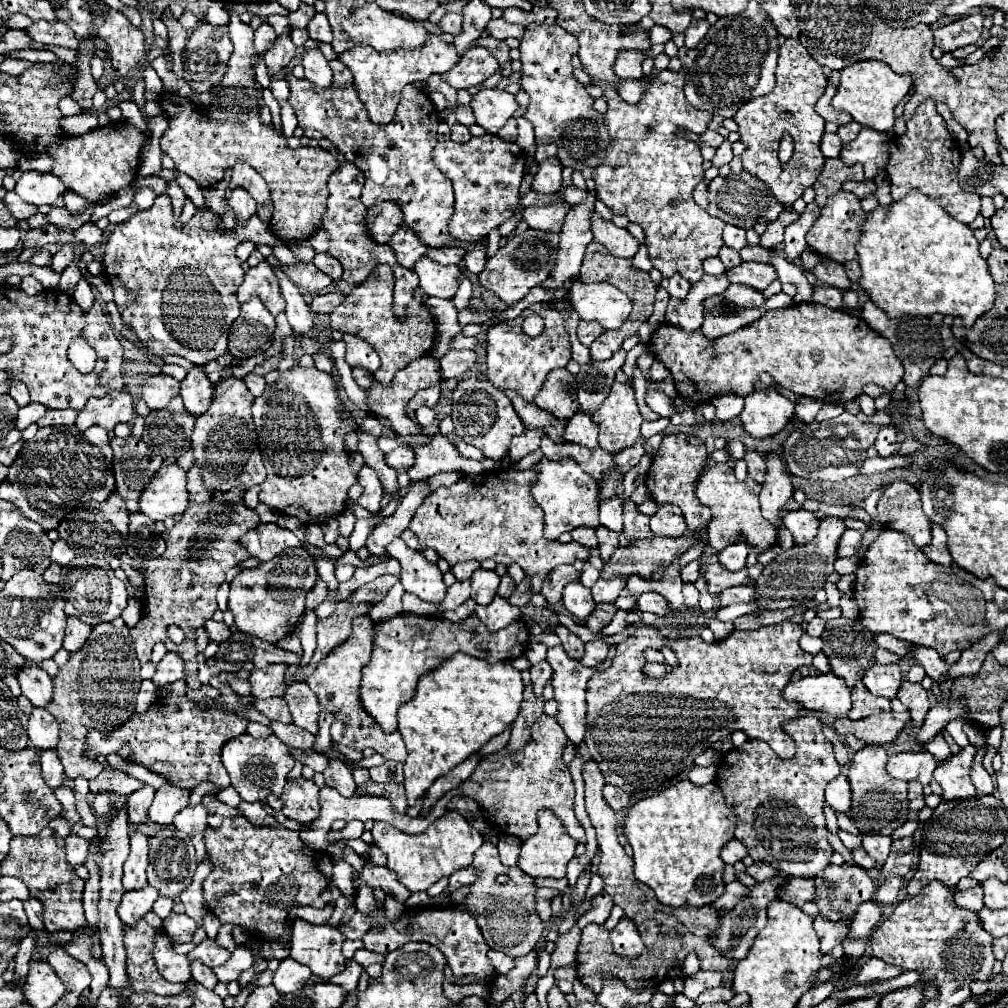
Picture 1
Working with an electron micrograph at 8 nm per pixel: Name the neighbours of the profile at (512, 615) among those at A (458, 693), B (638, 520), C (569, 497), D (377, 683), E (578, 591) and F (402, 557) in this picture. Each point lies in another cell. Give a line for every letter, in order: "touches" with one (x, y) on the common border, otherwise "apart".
A: apart
B: apart
C: apart
D: touches (487, 627)
E: apart
F: apart

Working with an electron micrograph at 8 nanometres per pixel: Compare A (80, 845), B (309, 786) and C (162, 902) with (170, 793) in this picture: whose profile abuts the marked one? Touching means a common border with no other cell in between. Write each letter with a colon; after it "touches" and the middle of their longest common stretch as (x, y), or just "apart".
A: apart
B: apart
C: apart

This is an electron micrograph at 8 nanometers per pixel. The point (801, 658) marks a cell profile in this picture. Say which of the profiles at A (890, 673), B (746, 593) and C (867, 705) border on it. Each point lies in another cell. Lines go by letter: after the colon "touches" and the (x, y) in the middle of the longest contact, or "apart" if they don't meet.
A: apart
B: apart
C: apart

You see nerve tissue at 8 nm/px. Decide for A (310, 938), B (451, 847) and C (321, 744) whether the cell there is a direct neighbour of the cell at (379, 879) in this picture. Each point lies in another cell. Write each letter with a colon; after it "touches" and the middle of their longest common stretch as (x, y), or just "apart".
A: apart
B: touches (397, 879)
C: apart

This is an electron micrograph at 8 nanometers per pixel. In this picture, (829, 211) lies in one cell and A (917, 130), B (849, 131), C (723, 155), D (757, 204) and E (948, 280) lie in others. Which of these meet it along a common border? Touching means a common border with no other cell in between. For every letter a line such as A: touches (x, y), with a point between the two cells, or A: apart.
A: apart
B: apart
C: apart
D: apart
E: touches (858, 237)

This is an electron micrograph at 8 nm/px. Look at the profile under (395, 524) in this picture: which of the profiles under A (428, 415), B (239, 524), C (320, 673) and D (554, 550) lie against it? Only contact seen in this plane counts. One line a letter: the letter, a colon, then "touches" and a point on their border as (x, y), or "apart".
A: apart
B: apart
C: apart
D: touches (417, 509)

